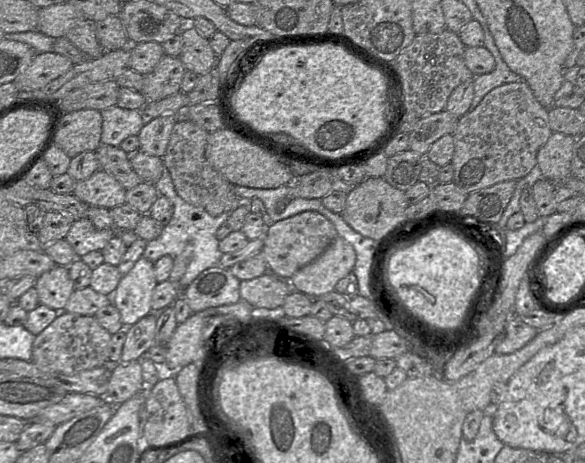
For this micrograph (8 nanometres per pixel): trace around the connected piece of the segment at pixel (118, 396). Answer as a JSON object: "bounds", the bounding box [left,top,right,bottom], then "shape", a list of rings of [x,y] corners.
{"bounds":[105,361,144,406],"shape":[[[140,361],[119,362],[112,370],[105,398],[108,403],[118,406],[144,389]]]}

